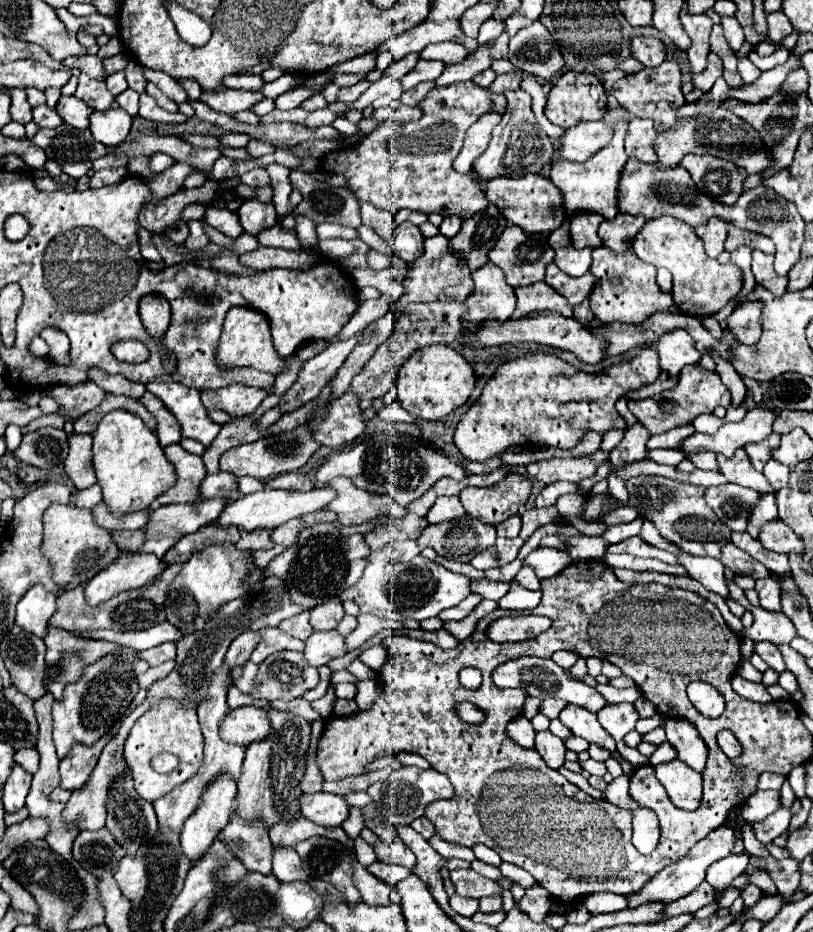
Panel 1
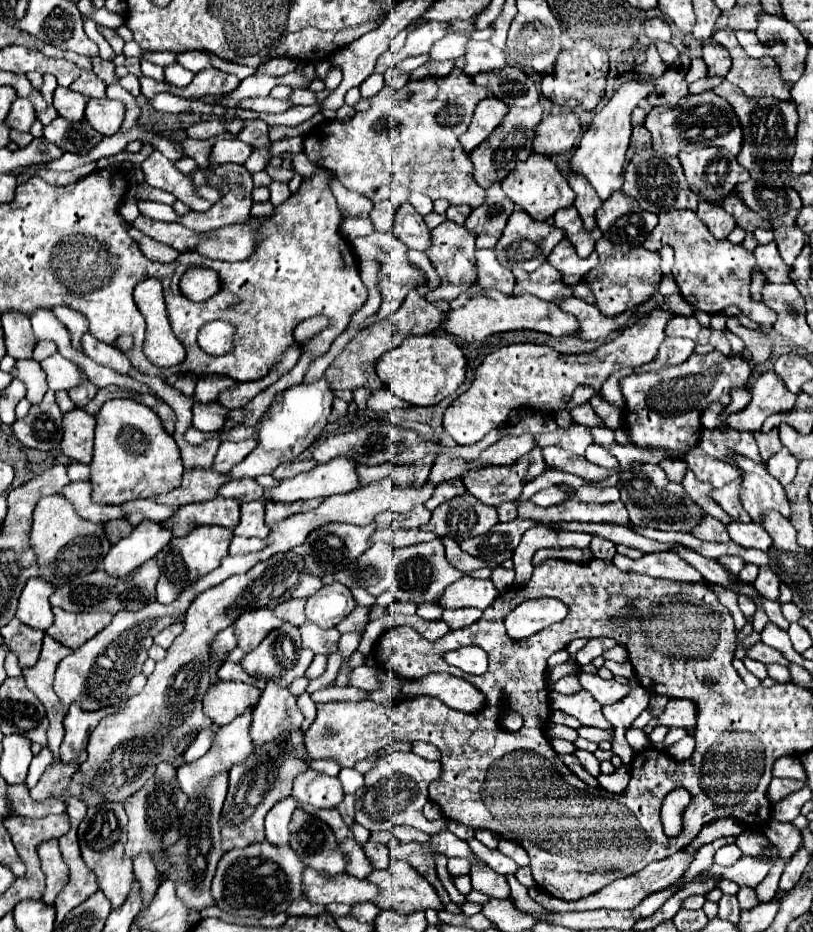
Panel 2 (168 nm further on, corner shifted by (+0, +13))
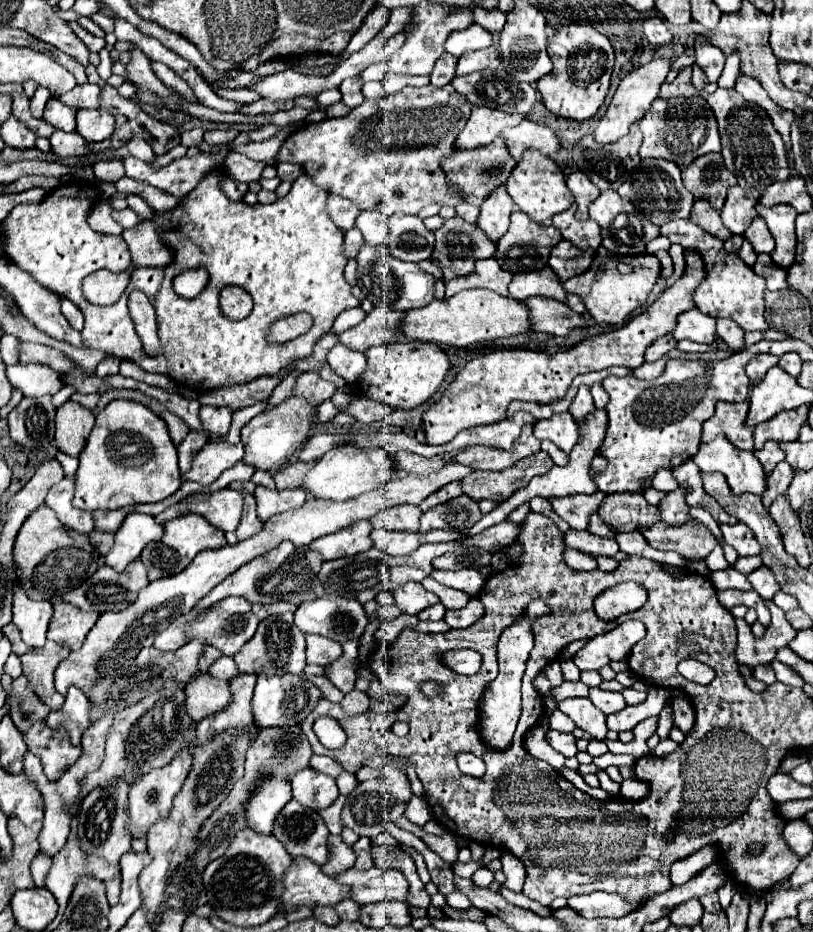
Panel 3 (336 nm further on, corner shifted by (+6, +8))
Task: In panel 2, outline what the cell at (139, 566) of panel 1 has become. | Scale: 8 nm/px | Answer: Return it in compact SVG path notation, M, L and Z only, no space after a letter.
M140 523L132 535L120 539L102 561L104 571L110 577L126 577L144 561L156 557L172 539L170 531L156 527L154 523Z

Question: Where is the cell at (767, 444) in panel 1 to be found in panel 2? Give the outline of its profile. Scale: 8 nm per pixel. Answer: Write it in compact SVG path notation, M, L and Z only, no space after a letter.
M772 429L770 433L756 433L754 435L756 437L756 443L758 443L758 447L760 447L760 455L764 457L764 459L770 459L774 453L778 453L780 449L782 449L782 443L780 443L780 439L778 439L778 429Z

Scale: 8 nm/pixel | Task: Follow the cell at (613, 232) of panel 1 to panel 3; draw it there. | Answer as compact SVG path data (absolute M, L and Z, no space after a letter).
M604 190L604 192L606 194L600 194L598 196L598 202L592 202L590 204L590 218L598 220L602 230L608 230L618 214L632 212L634 208L632 208L630 200L618 196L618 192L614 192L614 190Z

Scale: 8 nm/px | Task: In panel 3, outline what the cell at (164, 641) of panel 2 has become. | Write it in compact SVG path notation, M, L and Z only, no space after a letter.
M228 596L226 600L220 600L218 604L206 608L206 612L198 612L198 616L188 612L188 614L176 618L162 634L158 634L154 646L158 650L166 652L166 650L178 650L186 642L190 642L190 640L202 640L204 644L216 646L224 654L234 656L246 644L246 640L250 640L250 636L254 636L254 632L258 628L258 622L260 620L252 614L250 602L246 598L242 598L242 596Z

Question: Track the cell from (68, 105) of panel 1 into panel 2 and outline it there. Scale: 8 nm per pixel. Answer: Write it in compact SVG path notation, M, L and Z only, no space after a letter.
M58 87L54 91L54 107L60 117L80 121L84 119L84 109L86 109L88 99L76 91L70 91L66 87Z

